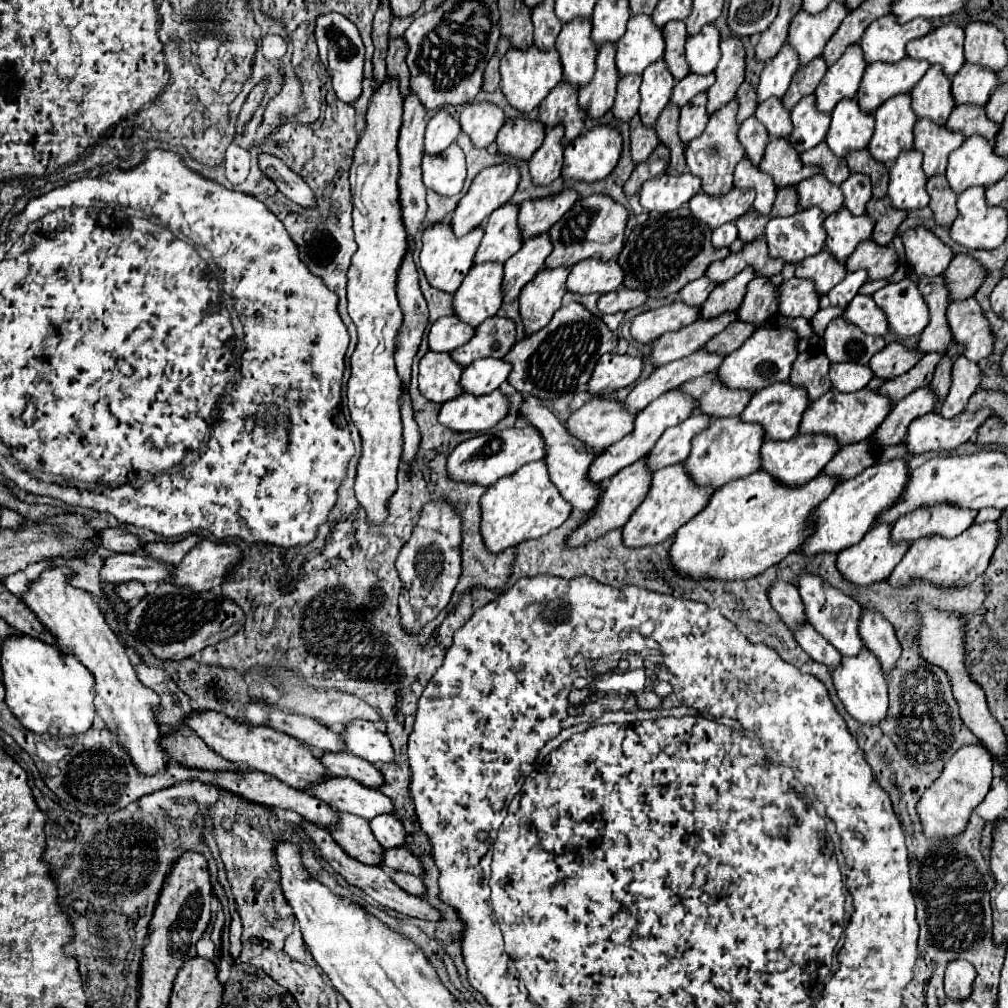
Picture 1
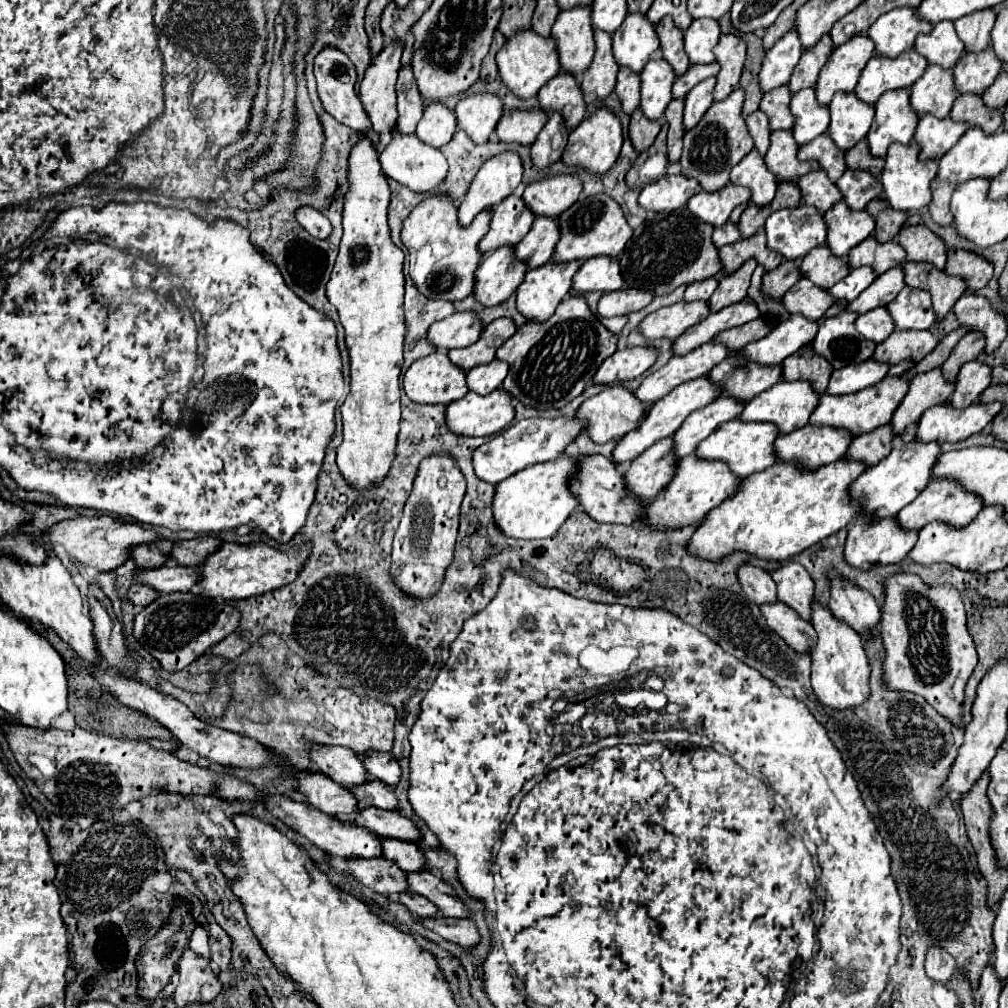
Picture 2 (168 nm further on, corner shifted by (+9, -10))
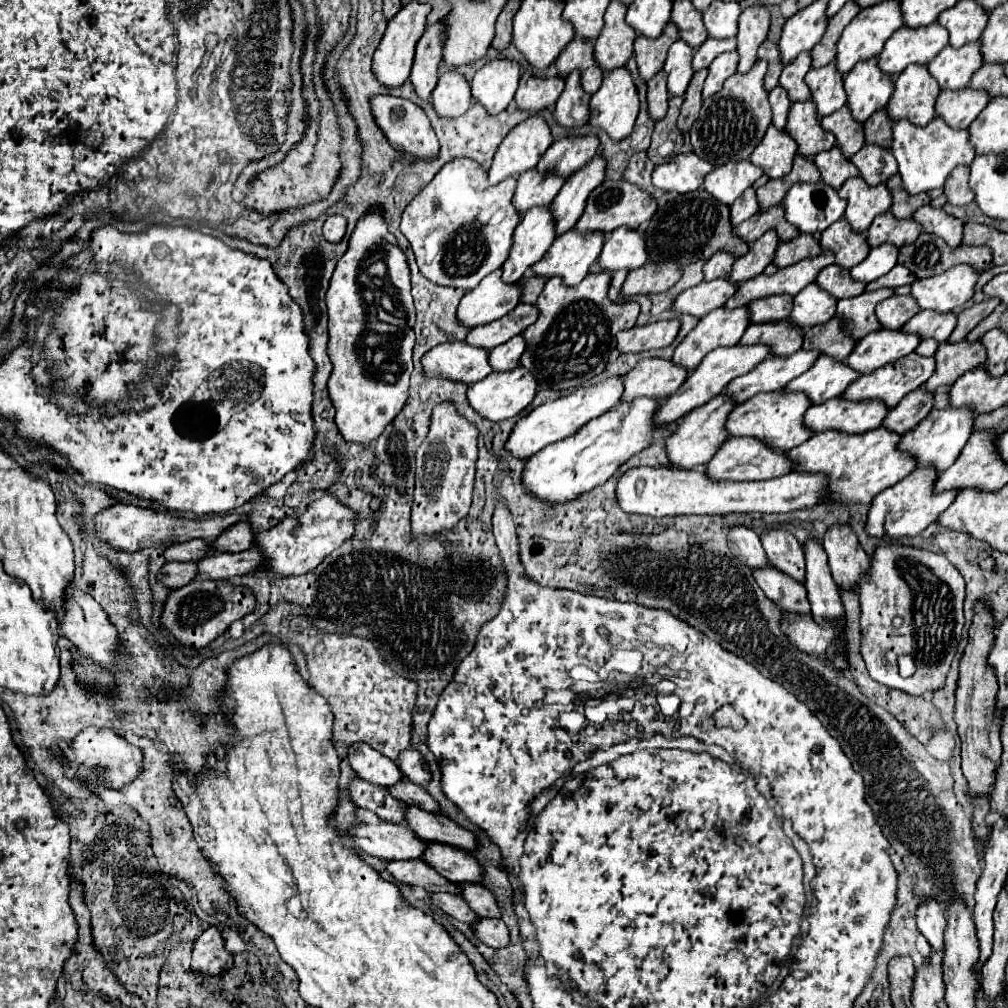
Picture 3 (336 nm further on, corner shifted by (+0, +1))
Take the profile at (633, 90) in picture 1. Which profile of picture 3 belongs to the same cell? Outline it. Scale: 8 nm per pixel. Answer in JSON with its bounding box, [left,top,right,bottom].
[635,22,679,82]

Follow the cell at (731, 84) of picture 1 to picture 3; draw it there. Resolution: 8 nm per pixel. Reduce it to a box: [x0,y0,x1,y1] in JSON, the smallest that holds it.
[737,6,769,72]

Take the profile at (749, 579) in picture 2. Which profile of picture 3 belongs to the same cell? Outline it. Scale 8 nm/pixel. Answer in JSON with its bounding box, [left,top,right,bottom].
[729,526,769,568]

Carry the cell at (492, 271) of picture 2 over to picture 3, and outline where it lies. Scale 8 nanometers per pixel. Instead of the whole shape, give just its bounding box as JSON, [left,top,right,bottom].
[503,206,555,284]

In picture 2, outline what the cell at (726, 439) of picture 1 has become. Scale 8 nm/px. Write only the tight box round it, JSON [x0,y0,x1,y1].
[696,419,778,477]

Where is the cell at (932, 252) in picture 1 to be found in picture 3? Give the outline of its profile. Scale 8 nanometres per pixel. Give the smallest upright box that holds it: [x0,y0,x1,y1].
[913,206,963,248]

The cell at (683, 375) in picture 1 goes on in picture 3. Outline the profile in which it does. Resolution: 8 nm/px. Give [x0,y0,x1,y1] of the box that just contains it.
[673,308,749,372]

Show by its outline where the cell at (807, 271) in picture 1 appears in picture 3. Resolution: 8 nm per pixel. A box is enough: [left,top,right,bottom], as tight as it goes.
[819,220,869,270]

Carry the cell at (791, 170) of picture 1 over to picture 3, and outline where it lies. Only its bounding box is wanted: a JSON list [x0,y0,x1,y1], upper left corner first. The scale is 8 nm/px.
[785,100,835,158]

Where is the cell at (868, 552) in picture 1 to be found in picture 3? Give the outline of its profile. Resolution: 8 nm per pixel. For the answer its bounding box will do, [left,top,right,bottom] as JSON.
[865,468,957,538]

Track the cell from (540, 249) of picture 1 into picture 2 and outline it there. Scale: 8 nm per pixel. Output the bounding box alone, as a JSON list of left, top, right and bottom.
[516,219,560,269]

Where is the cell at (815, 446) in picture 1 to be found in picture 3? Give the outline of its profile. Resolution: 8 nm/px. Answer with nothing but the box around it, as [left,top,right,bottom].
[805,400,889,434]

